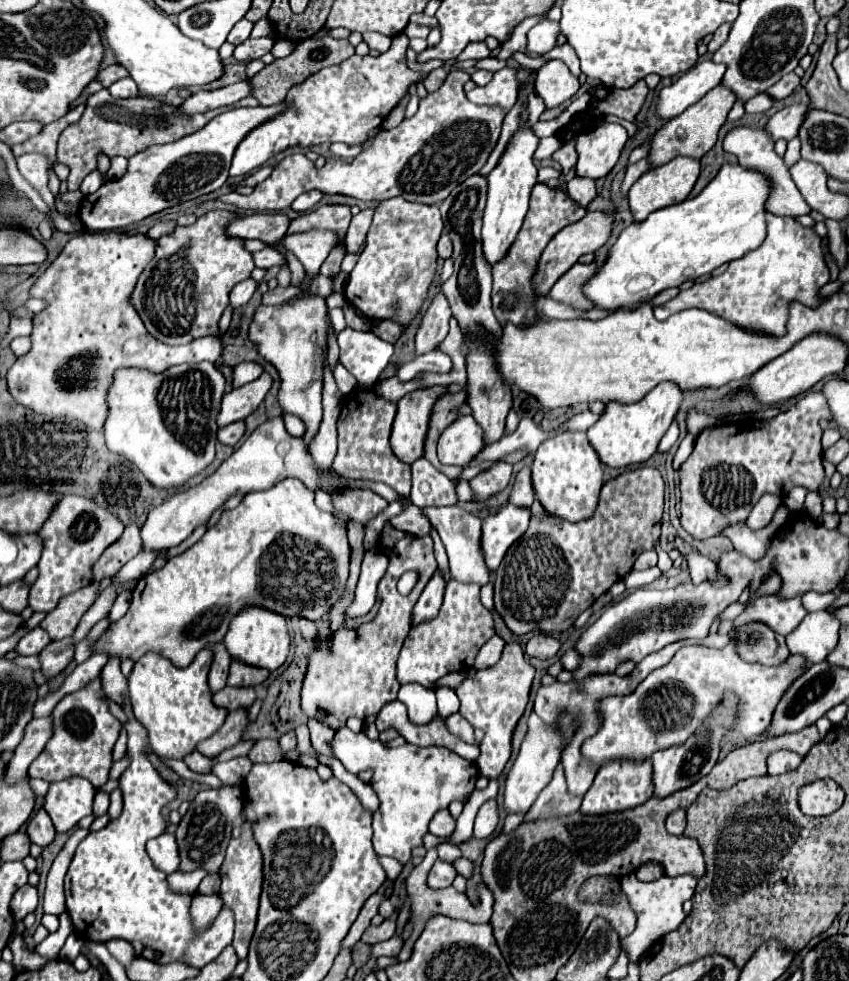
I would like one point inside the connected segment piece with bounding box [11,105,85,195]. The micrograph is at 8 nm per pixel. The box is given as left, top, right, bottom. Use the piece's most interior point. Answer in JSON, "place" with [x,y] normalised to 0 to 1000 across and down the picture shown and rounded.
{"place":[52,146]}

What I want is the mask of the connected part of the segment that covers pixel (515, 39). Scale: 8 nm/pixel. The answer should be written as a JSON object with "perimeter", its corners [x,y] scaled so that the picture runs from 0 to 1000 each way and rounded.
{"perimeter":[[[644,13],[631,15],[617,19],[605,31],[601,41],[595,44],[591,51],[587,54],[584,60],[597,61],[605,53],[612,52],[624,58],[636,58],[633,55],[625,54],[620,50],[621,33],[637,19],[642,18]]]}

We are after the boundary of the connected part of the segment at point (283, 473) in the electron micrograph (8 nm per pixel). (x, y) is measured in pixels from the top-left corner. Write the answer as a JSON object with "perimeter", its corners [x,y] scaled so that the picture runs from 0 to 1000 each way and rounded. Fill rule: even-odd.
{"perimeter":[[[331,421],[331,423],[319,425],[312,431],[307,431],[291,445],[291,450],[284,452],[282,458],[274,460],[274,464],[260,472],[260,476],[249,486],[239,488],[230,496],[223,496],[218,501],[206,503],[192,515],[178,519],[171,535],[166,537],[168,562],[192,562],[192,560],[201,560],[201,558],[211,556],[213,551],[218,551],[230,541],[230,537],[239,535],[237,527],[244,521],[260,517],[274,505],[291,505],[296,501],[317,498],[317,496],[322,496],[322,492],[329,492],[336,486],[350,486],[364,498],[371,498],[376,494],[385,503],[390,503],[392,498],[406,498],[409,496],[399,490],[388,488],[388,478],[378,478],[371,474],[362,456],[355,452],[355,448],[338,441],[336,431],[333,431],[333,421]]]}

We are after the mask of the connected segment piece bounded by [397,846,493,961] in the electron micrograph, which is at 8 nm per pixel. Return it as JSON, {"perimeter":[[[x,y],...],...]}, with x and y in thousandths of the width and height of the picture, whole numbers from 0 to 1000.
{"perimeter":[[[515,863],[505,865],[501,872],[501,876],[484,888],[484,892],[479,894],[479,910],[482,910],[482,916],[484,916],[484,935],[482,935],[482,941],[484,941],[484,953],[482,957],[475,961],[470,973],[468,973],[468,980],[479,980],[482,973],[484,973],[484,965],[489,961],[489,957],[494,956],[494,951],[498,949],[501,943],[501,937],[505,937],[505,931],[524,931],[527,935],[534,935],[534,937],[548,937],[548,939],[555,939],[555,941],[574,941],[578,937],[578,931],[581,931],[581,910],[578,906],[564,898],[562,902],[562,910],[567,912],[567,923],[564,925],[557,925],[550,910],[543,910],[538,908],[534,902],[531,904],[524,904],[522,908],[510,908],[505,902],[503,902],[503,892],[505,892],[505,886],[516,875]]]}

